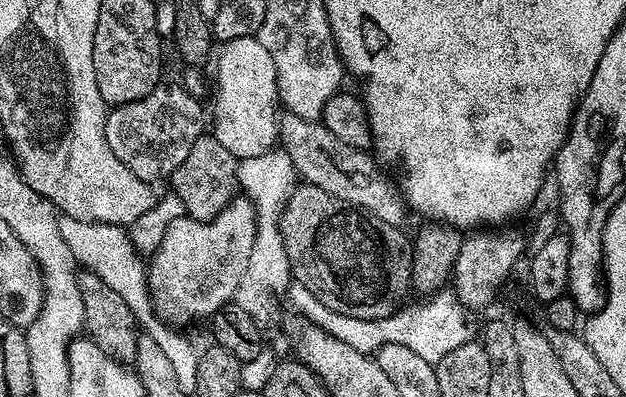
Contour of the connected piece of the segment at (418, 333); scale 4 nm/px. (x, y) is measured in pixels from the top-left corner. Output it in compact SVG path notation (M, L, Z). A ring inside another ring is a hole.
M437 291L421 299L418 305L408 305L389 317L373 321L373 345L377 350L387 343L399 343L403 347L411 347L411 351L415 351L415 355L422 359L436 363L443 359L443 355L447 355L447 351L455 351L455 347L463 347L463 343L474 340L470 314L456 292Z

